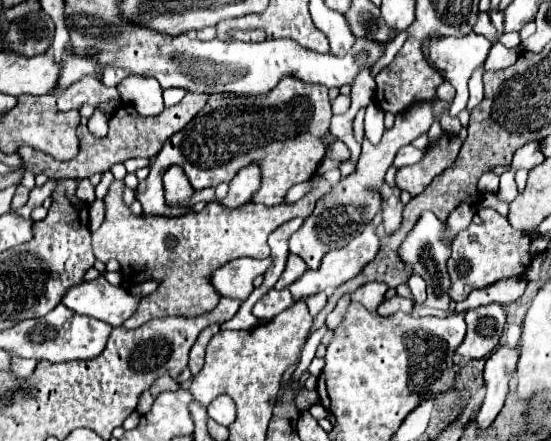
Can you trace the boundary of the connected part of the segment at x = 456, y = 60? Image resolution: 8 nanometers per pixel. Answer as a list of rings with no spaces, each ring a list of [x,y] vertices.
[[[471,32],[463,38],[453,38],[453,36],[439,36],[439,34],[431,34],[431,38],[427,38],[427,42],[423,42],[423,54],[425,58],[429,58],[429,62],[443,74],[445,80],[449,80],[455,90],[457,96],[451,103],[449,114],[451,116],[458,116],[458,114],[467,106],[467,80],[473,74],[473,70],[481,68],[487,54],[489,54],[491,42],[487,42],[487,38]]]

